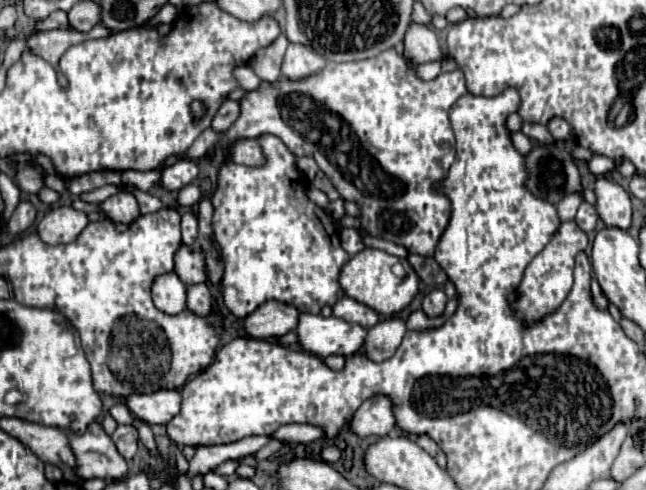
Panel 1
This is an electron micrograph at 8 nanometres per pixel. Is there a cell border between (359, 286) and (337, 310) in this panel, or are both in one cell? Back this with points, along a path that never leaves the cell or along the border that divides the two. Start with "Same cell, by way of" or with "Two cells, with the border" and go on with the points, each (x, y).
Two cells, with the border (344, 294), (373, 308), (382, 317)

